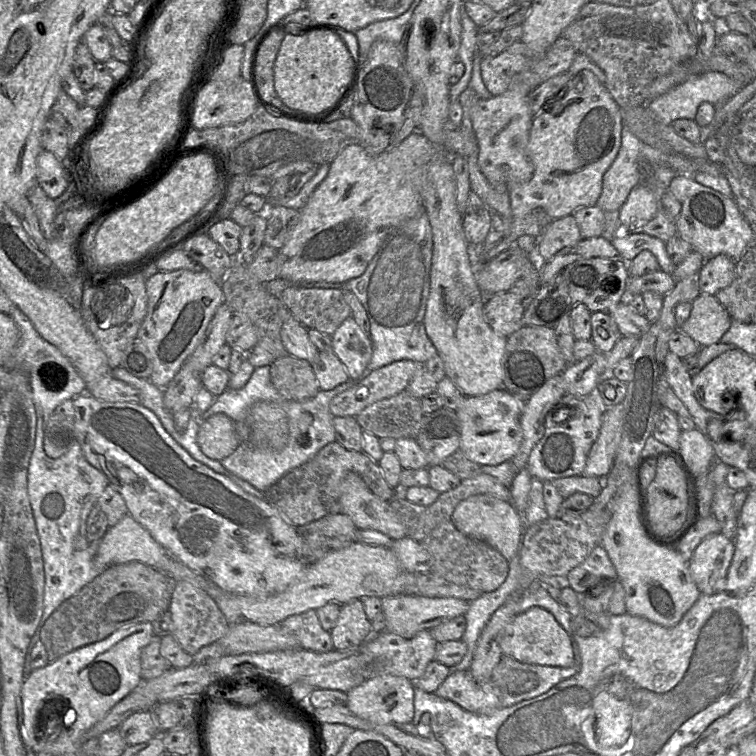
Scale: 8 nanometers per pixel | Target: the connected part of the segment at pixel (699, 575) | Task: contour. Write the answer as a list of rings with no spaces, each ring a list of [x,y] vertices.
[[[721,532],[706,537],[696,547],[689,568],[701,593],[713,594],[722,587],[734,552],[735,543]]]

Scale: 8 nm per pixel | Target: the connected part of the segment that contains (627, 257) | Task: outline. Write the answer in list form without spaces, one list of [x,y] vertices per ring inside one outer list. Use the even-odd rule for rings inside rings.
[[[619,231],[612,239],[612,245],[619,253],[619,257],[627,263],[633,260],[640,252],[650,251],[658,260],[660,269],[672,274],[676,269],[666,251],[666,242],[646,233]]]

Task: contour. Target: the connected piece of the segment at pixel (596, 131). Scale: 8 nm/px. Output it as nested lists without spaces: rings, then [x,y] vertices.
[[[583,70],[574,77],[579,76],[580,80],[577,85],[569,89],[562,98],[554,101],[551,104],[547,104],[543,107],[543,110],[534,117],[529,138],[526,146],[527,154],[533,164],[534,172],[530,180],[523,183],[511,183],[508,185],[507,191],[510,200],[510,208],[513,218],[522,217],[529,211],[535,208],[543,209],[553,220],[572,214],[576,209],[581,207],[589,207],[596,204],[601,190],[602,180],[605,172],[608,170],[612,162],[614,161],[619,148],[621,146],[621,133],[623,128],[621,107],[612,98],[611,94],[597,76],[590,70]]]

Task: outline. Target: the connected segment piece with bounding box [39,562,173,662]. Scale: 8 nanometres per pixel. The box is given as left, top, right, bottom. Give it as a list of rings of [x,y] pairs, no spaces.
[[[142,563],[112,565],[61,603],[48,617],[40,632],[48,662],[78,648],[99,642],[114,632],[139,623],[152,623],[169,609],[173,580]]]

